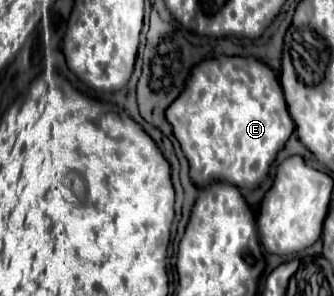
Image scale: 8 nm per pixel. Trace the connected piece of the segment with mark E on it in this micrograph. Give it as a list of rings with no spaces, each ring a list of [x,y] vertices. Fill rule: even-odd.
[[[213,58],[193,68],[185,90],[167,108],[173,136],[189,160],[195,186],[227,182],[235,188],[259,188],[295,130],[275,72],[255,58]]]

